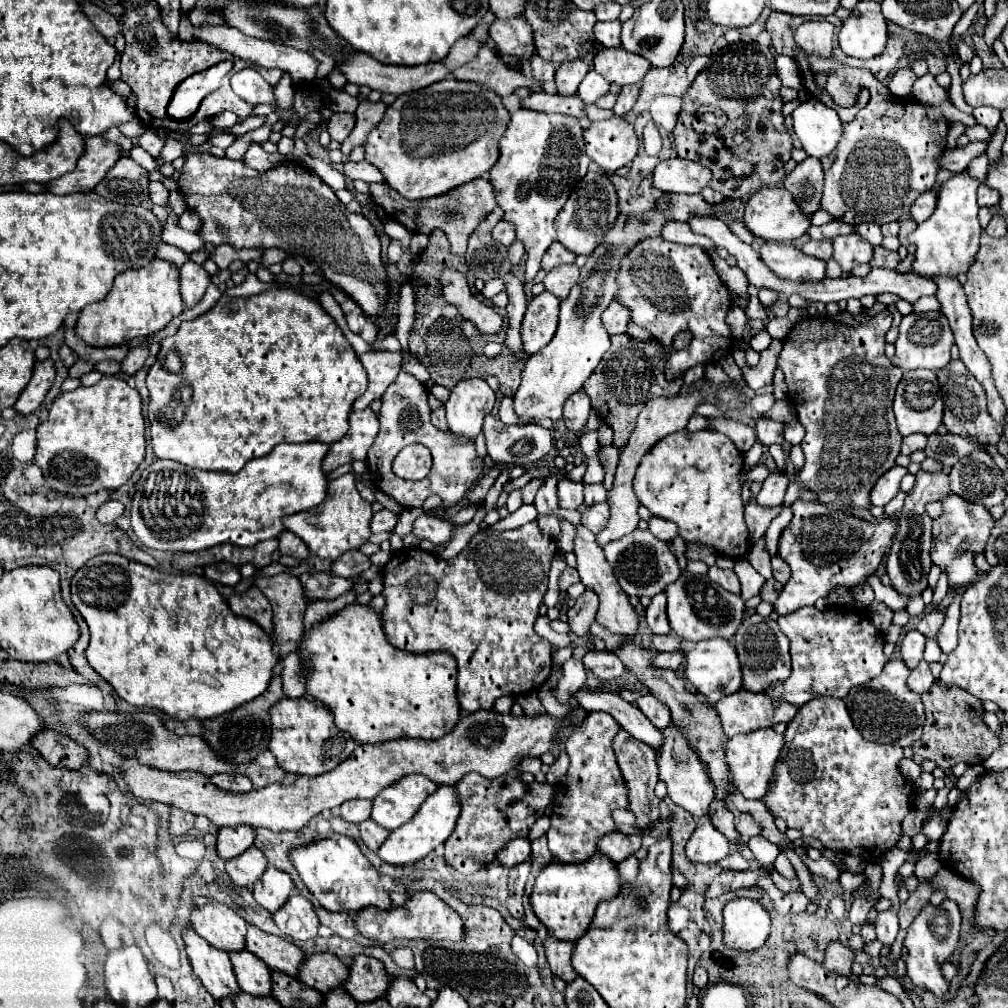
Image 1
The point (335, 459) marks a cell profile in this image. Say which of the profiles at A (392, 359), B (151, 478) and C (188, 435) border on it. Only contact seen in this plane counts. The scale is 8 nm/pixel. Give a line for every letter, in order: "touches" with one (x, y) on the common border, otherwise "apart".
A: touches (361, 410)
B: touches (322, 460)
C: touches (345, 433)

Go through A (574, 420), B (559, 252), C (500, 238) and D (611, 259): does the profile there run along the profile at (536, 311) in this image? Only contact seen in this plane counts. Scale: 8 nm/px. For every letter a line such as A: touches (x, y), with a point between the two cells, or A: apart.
A: apart
B: apart
C: apart
D: touches (554, 332)

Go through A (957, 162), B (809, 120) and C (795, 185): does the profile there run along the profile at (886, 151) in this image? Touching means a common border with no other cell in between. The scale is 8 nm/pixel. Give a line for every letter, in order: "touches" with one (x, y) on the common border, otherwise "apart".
A: touches (939, 157)
B: touches (840, 136)
C: touches (822, 190)

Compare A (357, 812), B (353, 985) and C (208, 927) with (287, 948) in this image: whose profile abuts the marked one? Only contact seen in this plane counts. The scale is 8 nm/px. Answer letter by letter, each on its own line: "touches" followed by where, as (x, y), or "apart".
A: apart
B: apart
C: touches (244, 937)

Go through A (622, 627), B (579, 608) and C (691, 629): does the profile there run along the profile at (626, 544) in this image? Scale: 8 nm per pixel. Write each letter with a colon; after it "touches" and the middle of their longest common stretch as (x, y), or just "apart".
A: touches (614, 574)
B: apart
C: touches (673, 581)

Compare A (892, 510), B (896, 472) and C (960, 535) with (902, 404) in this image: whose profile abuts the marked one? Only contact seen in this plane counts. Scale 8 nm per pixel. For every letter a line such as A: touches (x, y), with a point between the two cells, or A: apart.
A: apart
B: apart
C: apart

